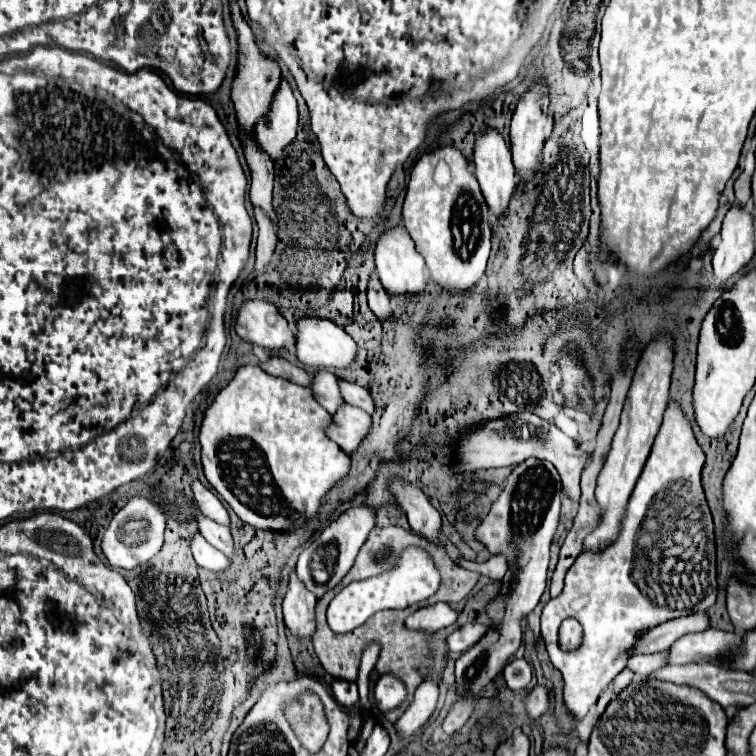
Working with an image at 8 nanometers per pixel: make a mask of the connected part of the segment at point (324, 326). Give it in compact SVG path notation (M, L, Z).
M303 318L297 324L297 358L303 366L315 370L329 370L339 372L353 366L357 360L357 344L355 340L335 322L321 320L321 318Z

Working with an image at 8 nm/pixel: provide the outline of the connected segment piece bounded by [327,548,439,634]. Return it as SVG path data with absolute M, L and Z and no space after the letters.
M407 548L393 570L389 570L377 578L351 582L331 600L329 610L327 610L329 628L339 634L351 632L351 630L363 626L363 622L367 622L367 618L371 618L375 612L409 608L409 606L419 604L419 602L427 600L429 596L433 596L437 592L437 588L439 588L439 572L437 572L433 560L429 558L429 554L423 552L421 548Z

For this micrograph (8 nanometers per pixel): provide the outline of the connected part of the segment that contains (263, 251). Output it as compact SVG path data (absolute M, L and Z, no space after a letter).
M255 210L255 220L259 226L259 238L257 238L257 264L255 264L255 274L261 276L267 270L267 264L271 262L271 256L275 252L275 244L277 244L277 234L275 228L271 224L271 220Z

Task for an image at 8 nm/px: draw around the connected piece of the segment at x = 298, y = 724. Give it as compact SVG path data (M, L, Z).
M303 694L297 702L293 702L287 708L287 718L309 750L315 752L323 746L329 726L325 724L323 706L315 694Z

